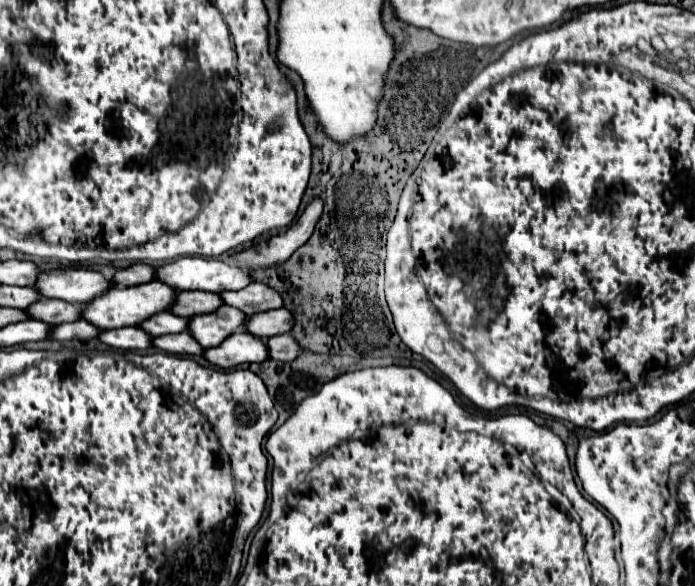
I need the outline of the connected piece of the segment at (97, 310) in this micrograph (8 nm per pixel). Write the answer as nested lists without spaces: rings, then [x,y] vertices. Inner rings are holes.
[[[149,281],[133,287],[115,285],[111,287],[111,291],[107,291],[107,295],[99,295],[99,299],[93,299],[89,305],[83,305],[83,319],[87,319],[87,323],[95,323],[95,327],[99,329],[119,329],[139,325],[147,317],[159,311],[167,311],[167,307],[171,307],[171,303],[175,301],[175,295],[177,295],[175,289],[159,281]]]

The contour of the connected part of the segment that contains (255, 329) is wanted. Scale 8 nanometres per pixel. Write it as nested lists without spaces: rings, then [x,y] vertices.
[[[273,309],[273,311],[267,311],[267,313],[255,313],[247,319],[247,325],[245,325],[245,331],[255,335],[255,337],[261,337],[261,339],[267,339],[267,337],[273,337],[273,335],[281,335],[281,333],[287,333],[293,325],[293,317],[287,309]]]

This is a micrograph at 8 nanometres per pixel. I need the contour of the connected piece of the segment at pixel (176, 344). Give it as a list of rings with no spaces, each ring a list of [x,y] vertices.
[[[175,333],[175,335],[161,335],[155,337],[155,343],[151,343],[155,349],[173,353],[173,355],[201,355],[203,347],[191,339],[189,333]]]

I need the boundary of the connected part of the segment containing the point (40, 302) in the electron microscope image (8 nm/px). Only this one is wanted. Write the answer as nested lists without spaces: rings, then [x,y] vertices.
[[[37,299],[25,311],[27,311],[29,319],[39,319],[39,321],[51,323],[51,325],[61,325],[65,321],[77,321],[79,313],[81,313],[79,307],[59,301],[59,299]]]

